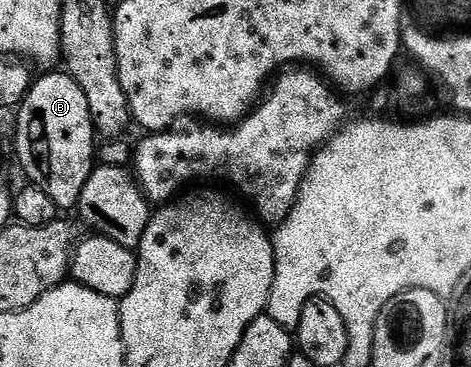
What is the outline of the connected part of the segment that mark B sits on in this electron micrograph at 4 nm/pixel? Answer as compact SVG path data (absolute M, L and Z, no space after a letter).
M46 72L43 78L33 79L30 91L17 107L18 114L18 162L29 181L42 187L59 208L77 207L80 192L88 184L96 165L94 138L96 131L92 112L84 88L65 72Z

